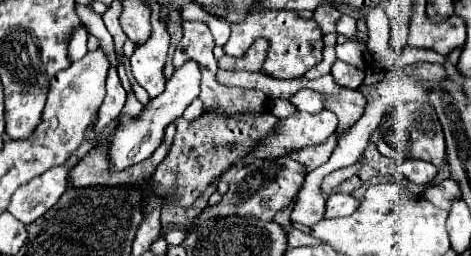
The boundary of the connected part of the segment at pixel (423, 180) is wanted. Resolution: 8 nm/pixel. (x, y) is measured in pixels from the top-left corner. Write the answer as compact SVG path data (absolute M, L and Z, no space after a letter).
M408 158L400 164L398 168L410 182L414 184L428 184L434 180L438 168L432 166L430 162L420 162L420 160L414 160L414 158Z

